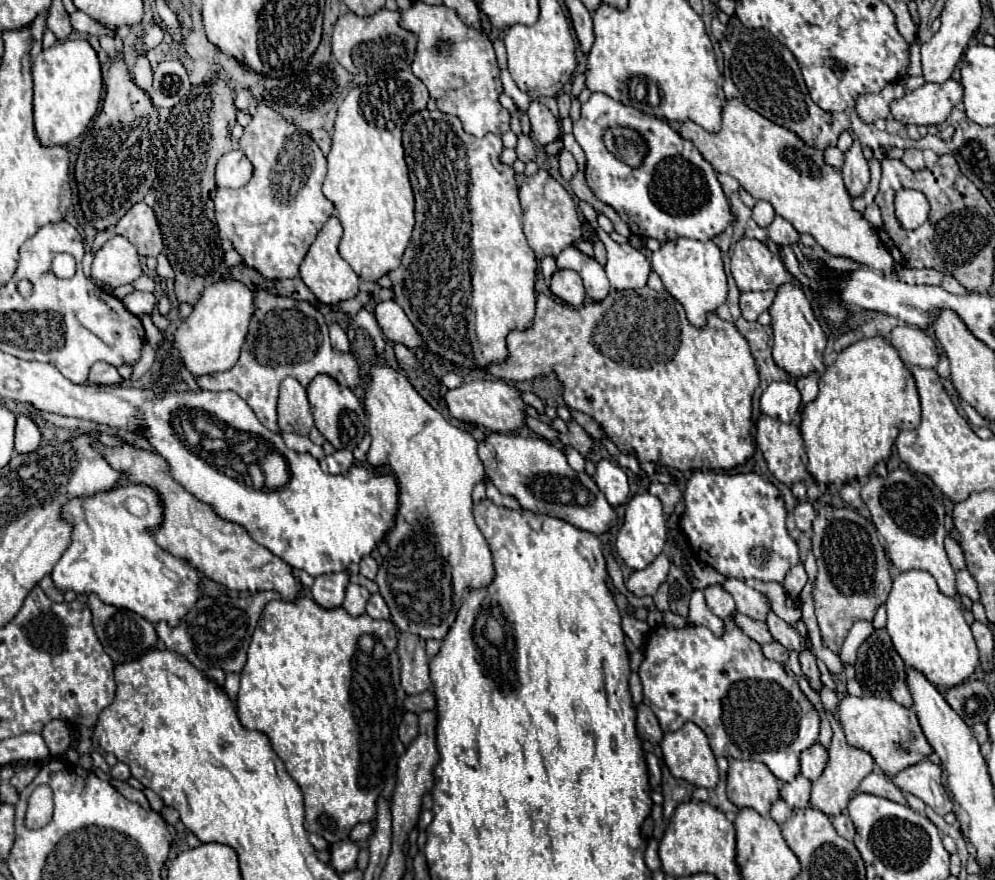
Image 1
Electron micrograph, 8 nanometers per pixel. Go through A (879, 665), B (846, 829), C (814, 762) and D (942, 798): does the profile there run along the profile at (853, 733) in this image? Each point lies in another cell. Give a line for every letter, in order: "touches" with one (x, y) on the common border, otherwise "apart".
A: touches (889, 698)
B: apart
C: apart
D: touches (907, 767)

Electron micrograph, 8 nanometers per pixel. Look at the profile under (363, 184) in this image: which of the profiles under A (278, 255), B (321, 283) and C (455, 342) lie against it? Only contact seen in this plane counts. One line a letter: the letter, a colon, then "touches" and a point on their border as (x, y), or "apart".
A: touches (322, 185)
B: touches (339, 252)
C: touches (410, 186)

